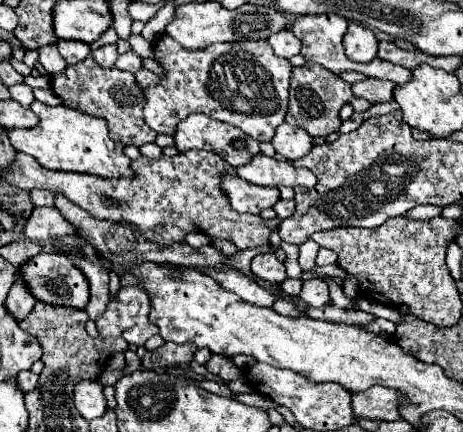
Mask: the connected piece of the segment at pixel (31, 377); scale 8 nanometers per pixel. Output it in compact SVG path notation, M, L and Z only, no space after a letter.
M20 371L18 377L16 377L16 381L18 381L20 389L26 393L26 391L32 391L32 389L36 387L36 383L38 383L38 375L32 373L32 371Z

